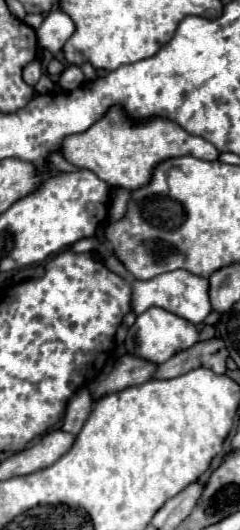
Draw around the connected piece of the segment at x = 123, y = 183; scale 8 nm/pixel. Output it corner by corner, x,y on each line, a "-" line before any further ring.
112,107
104,115
104,119
94,123
86,133
68,137
64,141
62,155
72,165
94,171
104,183
108,183
108,187
122,187
132,191
148,185
156,165
162,161
184,155
194,155
204,161
216,161
220,151
212,143
186,133
180,125
168,119
152,119
136,125
136,121
128,119
120,107

